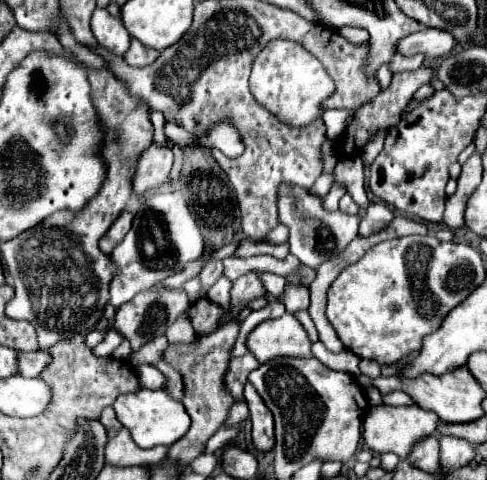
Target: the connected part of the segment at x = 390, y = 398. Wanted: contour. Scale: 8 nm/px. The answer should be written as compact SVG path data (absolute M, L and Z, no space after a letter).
M393 390L393 392L387 392L382 397L385 404L395 404L395 406L403 406L403 404L413 404L413 400L405 394L405 392L399 392L399 390Z

